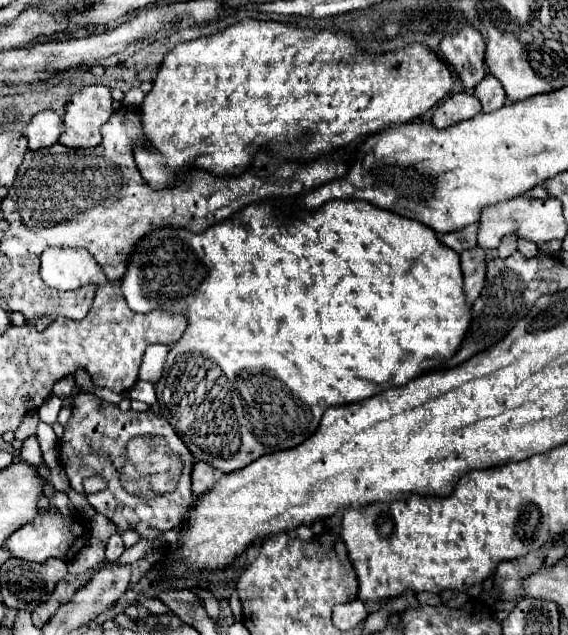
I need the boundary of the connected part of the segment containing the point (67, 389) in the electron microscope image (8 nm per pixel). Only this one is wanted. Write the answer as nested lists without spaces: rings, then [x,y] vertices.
[[[71,375],[71,377],[63,377],[63,379],[59,379],[59,381],[55,383],[55,387],[53,387],[53,393],[59,395],[61,399],[71,397],[71,395],[75,393],[75,377]]]

